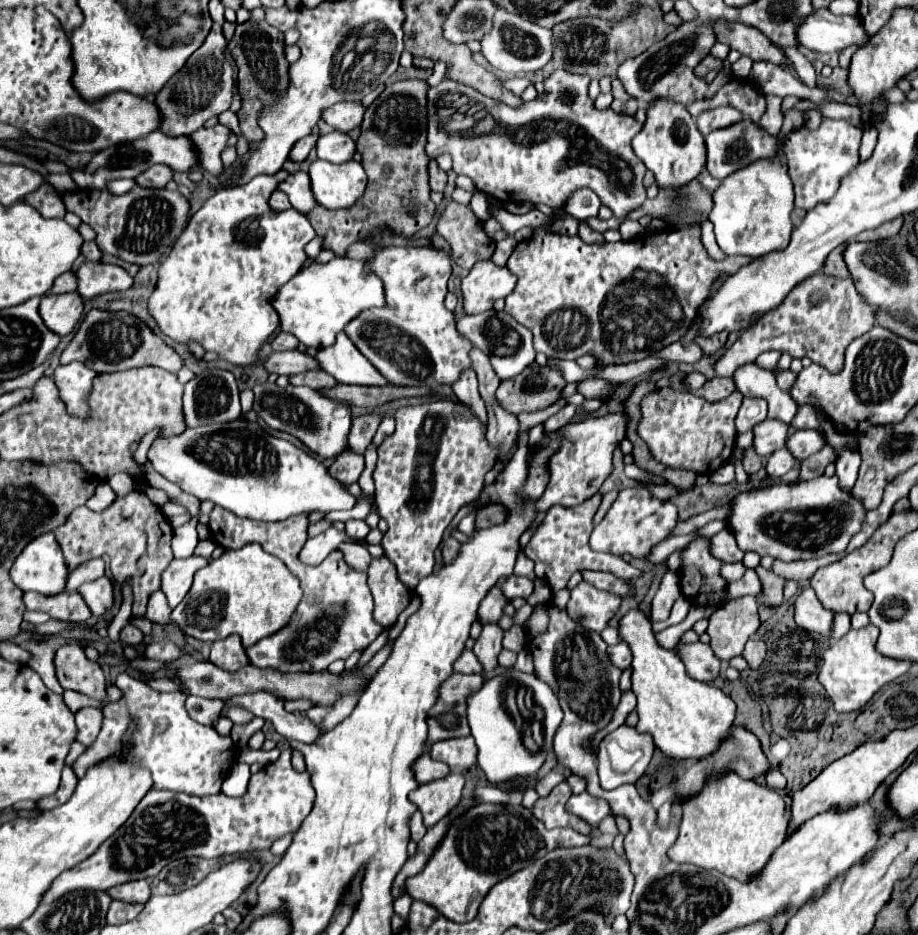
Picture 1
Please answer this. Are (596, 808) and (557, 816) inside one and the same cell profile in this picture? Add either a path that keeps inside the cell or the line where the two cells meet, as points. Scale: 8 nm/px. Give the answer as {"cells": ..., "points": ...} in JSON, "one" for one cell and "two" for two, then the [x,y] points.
{"cells":"two","points":[[572,794],[566,804],[567,813],[584,819],[592,825],[594,830]]}

